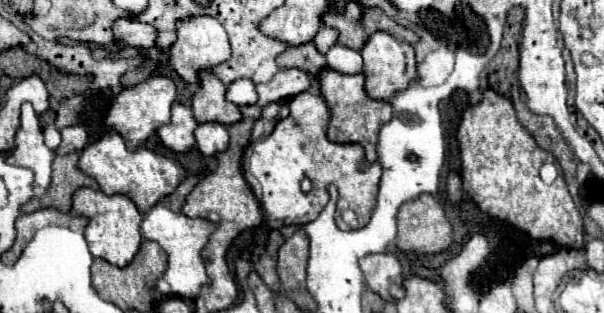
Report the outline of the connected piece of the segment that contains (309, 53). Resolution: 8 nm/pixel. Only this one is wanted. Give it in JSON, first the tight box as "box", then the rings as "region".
{"box":[277,42,327,76],"region":[[[307,42],[301,46],[287,48],[283,54],[279,54],[277,66],[279,68],[299,68],[311,76],[317,76],[319,70],[327,66],[327,62],[325,62],[325,56],[315,48],[315,44]]]}

